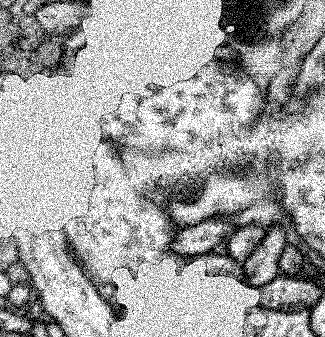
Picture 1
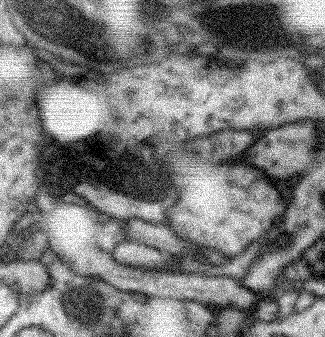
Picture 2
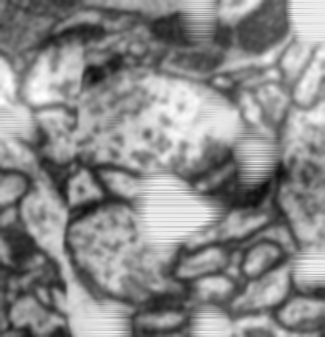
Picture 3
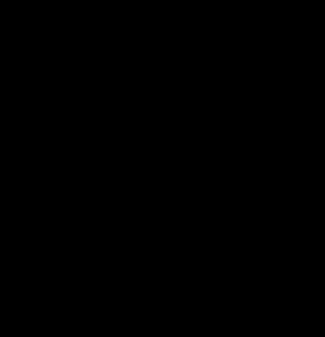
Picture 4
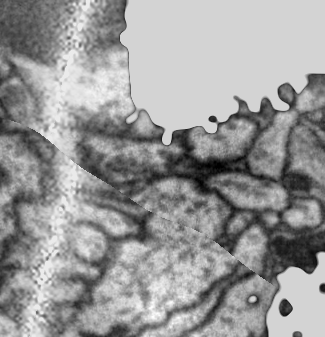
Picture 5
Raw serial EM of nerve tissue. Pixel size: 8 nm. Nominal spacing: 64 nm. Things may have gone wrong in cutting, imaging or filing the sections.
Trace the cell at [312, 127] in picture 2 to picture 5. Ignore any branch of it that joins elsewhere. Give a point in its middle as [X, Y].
[207, 142]

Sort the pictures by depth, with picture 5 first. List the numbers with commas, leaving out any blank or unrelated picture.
5, 1, 3, 2

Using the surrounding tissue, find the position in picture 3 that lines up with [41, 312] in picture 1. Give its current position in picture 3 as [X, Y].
[52, 285]

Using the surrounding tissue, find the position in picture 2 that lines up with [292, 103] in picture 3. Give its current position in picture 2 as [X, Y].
[17, 89]

